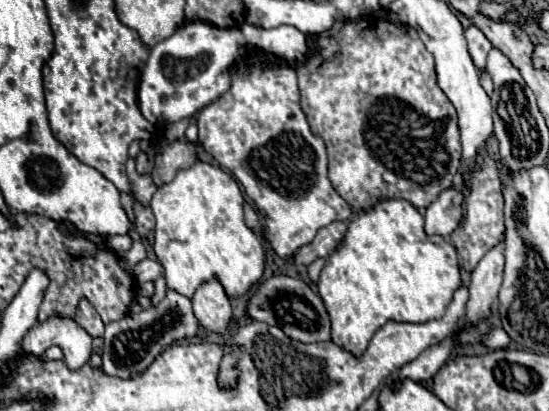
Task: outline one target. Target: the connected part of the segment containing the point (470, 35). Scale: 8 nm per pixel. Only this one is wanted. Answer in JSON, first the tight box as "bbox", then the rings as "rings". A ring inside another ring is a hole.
{"bbox":[465,27,493,73],"rings":[[[467,27],[465,29],[465,37],[467,37],[467,43],[469,43],[469,55],[475,63],[475,67],[479,69],[479,73],[485,71],[485,59],[487,59],[487,53],[493,49],[491,43],[487,41],[487,37],[475,27]]]}

